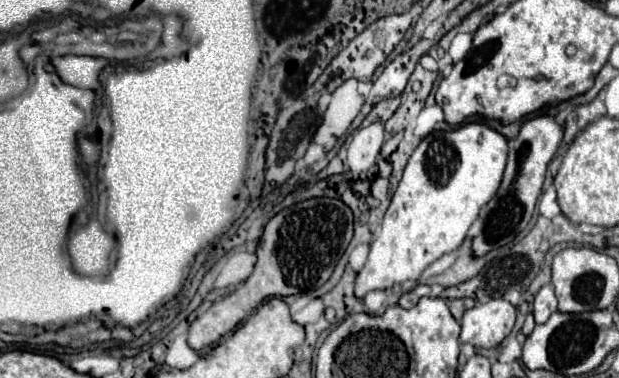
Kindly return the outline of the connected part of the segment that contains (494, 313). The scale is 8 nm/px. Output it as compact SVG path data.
M491 299L489 303L477 303L473 309L467 309L461 319L461 343L471 343L473 347L497 347L515 325L515 307L505 299Z

